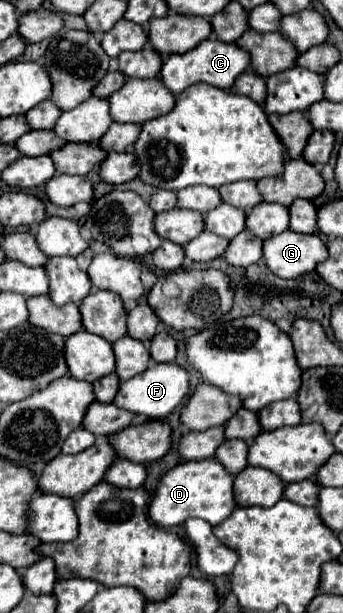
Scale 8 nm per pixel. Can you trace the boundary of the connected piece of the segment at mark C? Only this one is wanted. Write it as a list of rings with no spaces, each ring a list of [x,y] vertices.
[[[205,39],[201,41],[193,51],[181,53],[181,55],[169,55],[161,65],[161,81],[163,85],[173,93],[179,95],[183,89],[187,89],[193,83],[209,83],[219,89],[229,89],[233,81],[249,69],[249,53],[239,49],[235,43],[223,43],[217,39]]]

